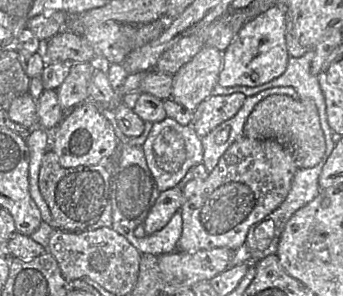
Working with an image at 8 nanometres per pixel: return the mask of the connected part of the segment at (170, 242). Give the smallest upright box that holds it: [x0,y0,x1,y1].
[111,211,183,256]

